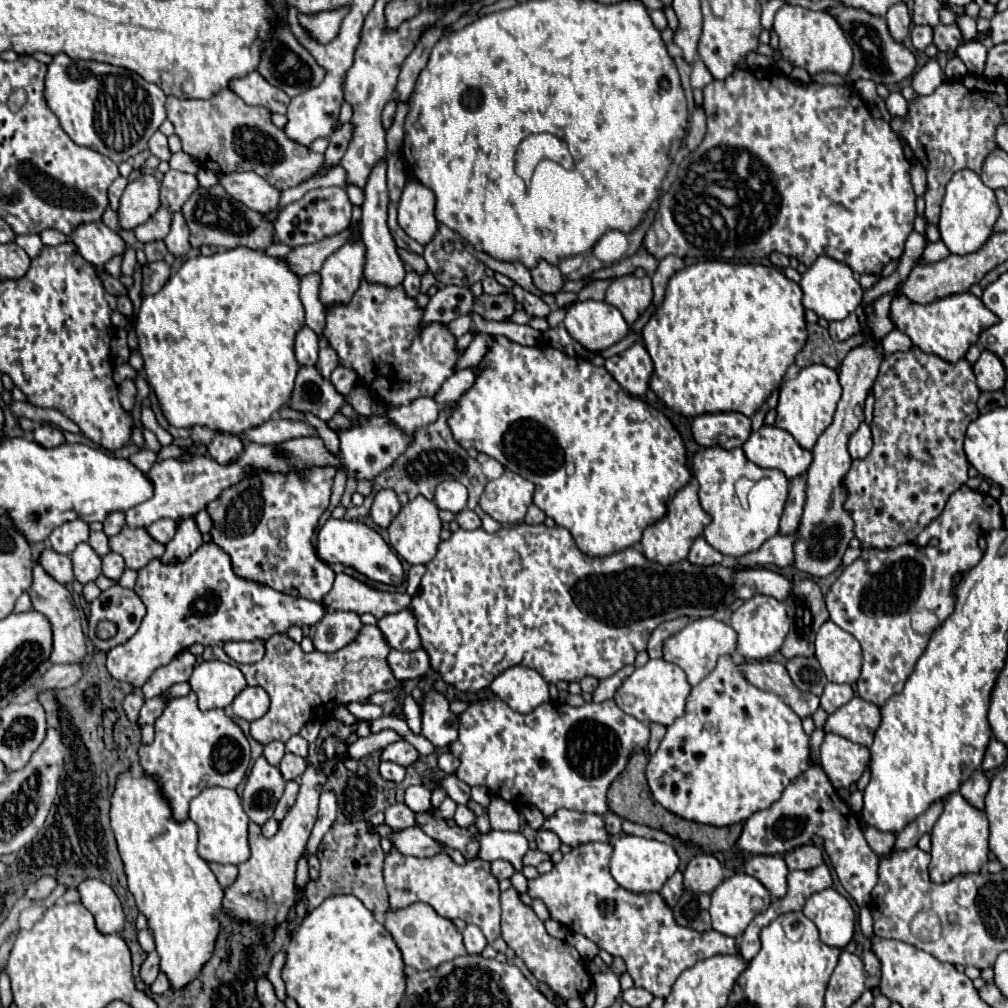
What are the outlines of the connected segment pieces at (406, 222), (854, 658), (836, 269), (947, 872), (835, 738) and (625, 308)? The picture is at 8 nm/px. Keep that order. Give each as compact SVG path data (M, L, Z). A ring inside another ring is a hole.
M407 182L399 200L399 226L405 234L423 246L429 244L439 226L433 212L435 194L419 182Z
M827 620L815 636L815 657L829 682L853 684L861 674L861 646L855 636Z
M819 256L813 266L801 276L799 286L803 288L803 306L807 310L813 310L819 318L825 320L843 320L851 312L855 312L863 298L863 288L853 278L853 272L847 264L841 264L829 256Z
M959 792L945 800L945 810L931 830L931 862L929 878L935 884L949 882L957 874L981 872L989 856L989 822L985 812L973 808Z
M825 734L821 744L821 766L833 788L853 786L861 778L867 764L869 750L865 746L855 744L839 734Z
M633 274L615 278L605 294L605 302L615 306L629 326L635 324L635 320L649 308L651 298L653 298L651 278L649 276L637 278Z

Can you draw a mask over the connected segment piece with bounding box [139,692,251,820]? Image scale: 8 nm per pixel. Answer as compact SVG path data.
M193 692L181 698L171 698L153 728L155 742L139 748L141 768L147 774L157 774L161 778L161 790L173 808L175 820L187 818L189 802L201 790L209 786L237 788L245 778L251 752L243 730L221 708L201 712Z

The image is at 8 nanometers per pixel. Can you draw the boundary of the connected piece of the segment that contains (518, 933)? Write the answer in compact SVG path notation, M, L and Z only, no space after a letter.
M515 888L501 892L501 938L527 964L527 968L533 972L533 976L539 982L549 984L551 990L557 992L561 998L565 998L565 1000L579 998L579 992L589 990L589 970L581 962L583 958L579 956L579 952L573 946L569 946L567 942L551 938L547 934L543 922L533 912L533 908L521 904L519 892Z

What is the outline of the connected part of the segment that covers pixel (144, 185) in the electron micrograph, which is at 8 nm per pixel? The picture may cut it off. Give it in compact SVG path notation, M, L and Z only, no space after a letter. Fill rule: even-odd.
M143 174L135 182L129 182L119 206L121 228L133 230L135 226L147 222L159 206L159 182L153 174Z

